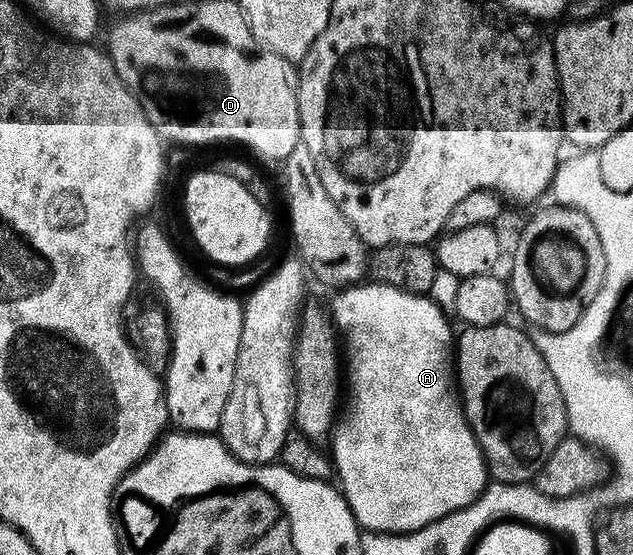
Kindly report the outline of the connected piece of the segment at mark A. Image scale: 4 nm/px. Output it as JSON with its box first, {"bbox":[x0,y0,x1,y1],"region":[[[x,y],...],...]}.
{"bbox":[331,280,487,534],"region":[[[369,280],[356,286],[346,286],[338,289],[334,294],[337,295],[333,298],[333,306],[331,305],[331,317],[343,339],[343,358],[347,363],[349,407],[346,410],[344,407],[339,421],[332,431],[333,450],[331,449],[331,457],[339,482],[341,478],[339,489],[345,501],[349,503],[349,511],[356,518],[358,527],[378,534],[409,534],[412,530],[422,530],[424,526],[429,526],[435,520],[453,514],[456,510],[467,508],[485,491],[487,471],[483,452],[479,448],[473,429],[469,427],[469,421],[465,418],[462,395],[455,385],[455,358],[451,353],[455,346],[455,330],[453,334],[444,312],[432,302],[432,297],[408,294],[397,290],[394,286],[383,286],[376,280]]]}

